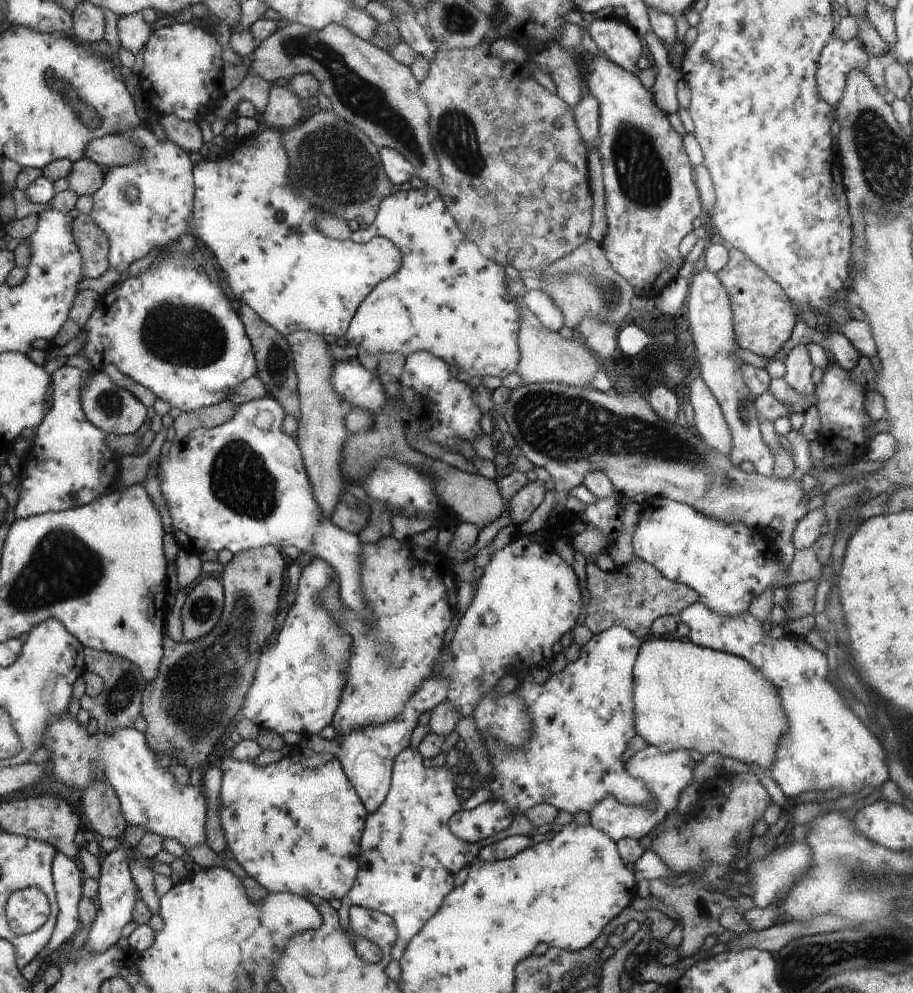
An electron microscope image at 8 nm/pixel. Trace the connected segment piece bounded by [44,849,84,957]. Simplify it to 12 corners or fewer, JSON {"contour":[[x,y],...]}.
{"contour":[[56,850],[51,873],[58,914],[45,957],[80,930],[84,876]]}

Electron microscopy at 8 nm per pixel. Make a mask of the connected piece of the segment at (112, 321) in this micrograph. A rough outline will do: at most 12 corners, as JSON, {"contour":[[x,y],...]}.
{"contour":[[199,257],[97,299],[78,354],[192,412],[256,375]]}

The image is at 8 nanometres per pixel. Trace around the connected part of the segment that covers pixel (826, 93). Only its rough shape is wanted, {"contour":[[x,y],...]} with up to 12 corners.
{"contour":[[833,38],[820,53],[816,90],[833,109],[846,76],[866,72],[870,56],[856,40]]}

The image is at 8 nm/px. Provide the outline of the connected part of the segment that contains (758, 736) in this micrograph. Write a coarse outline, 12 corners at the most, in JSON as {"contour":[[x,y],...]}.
{"contour":[[642,643],[634,728],[664,753],[771,774],[788,734],[750,662]]}

